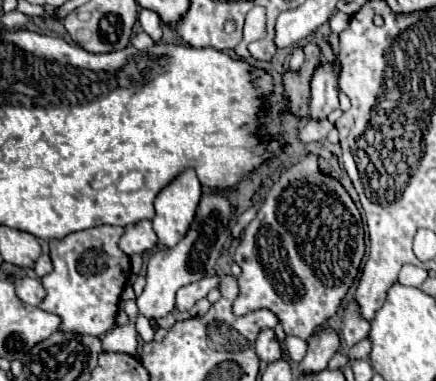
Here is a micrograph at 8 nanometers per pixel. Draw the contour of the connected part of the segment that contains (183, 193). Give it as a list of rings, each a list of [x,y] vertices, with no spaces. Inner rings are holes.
[[[193,168],[183,170],[155,198],[153,230],[163,246],[175,246],[187,232],[201,198],[201,184]]]

